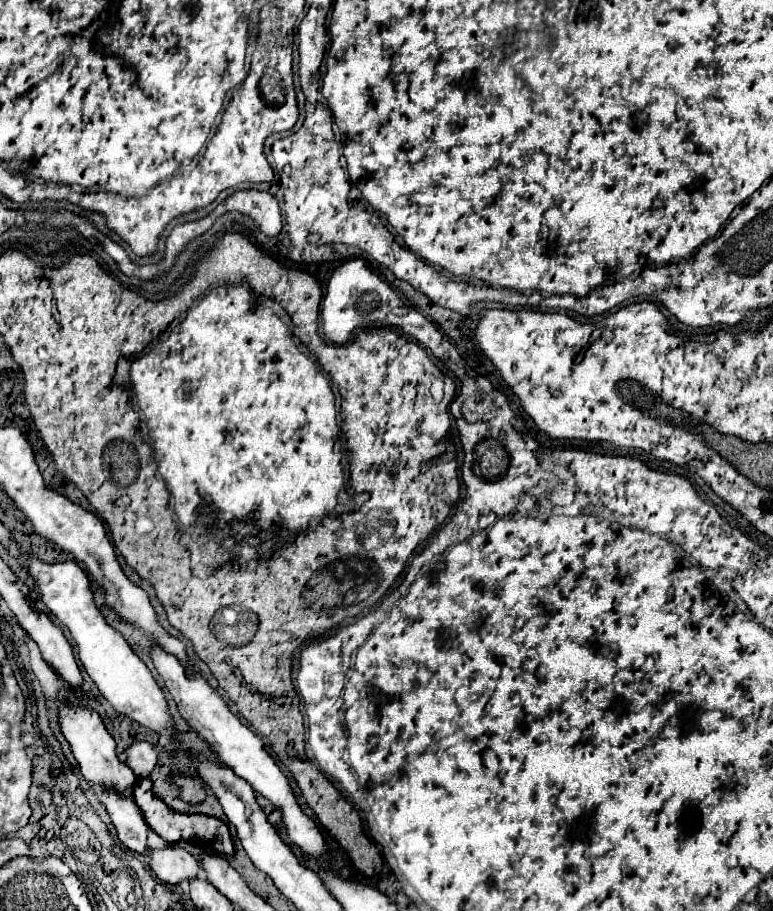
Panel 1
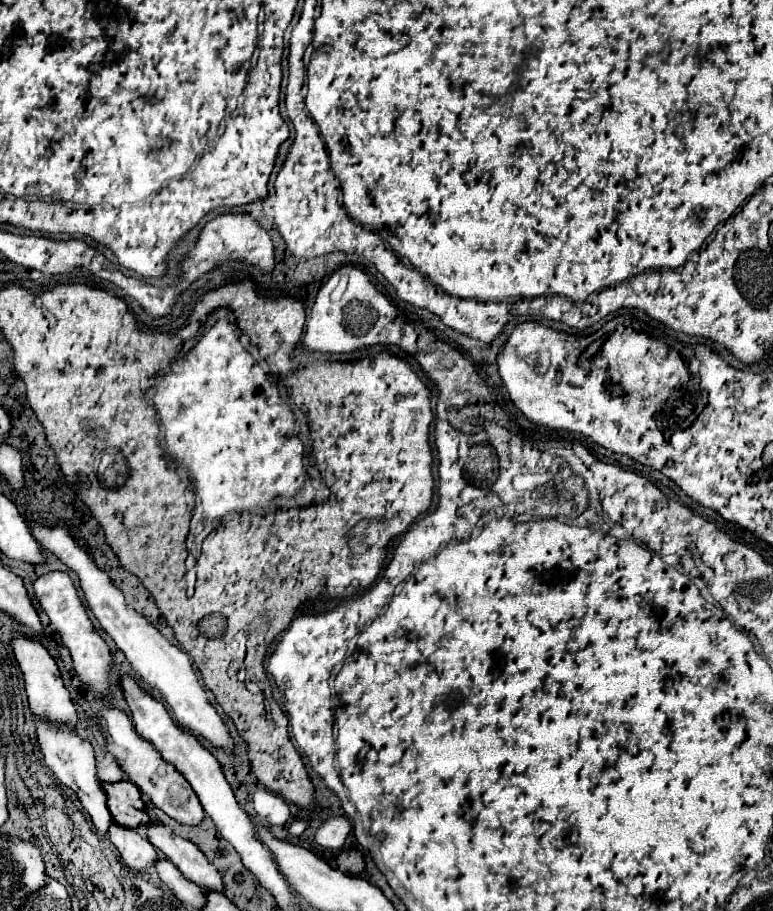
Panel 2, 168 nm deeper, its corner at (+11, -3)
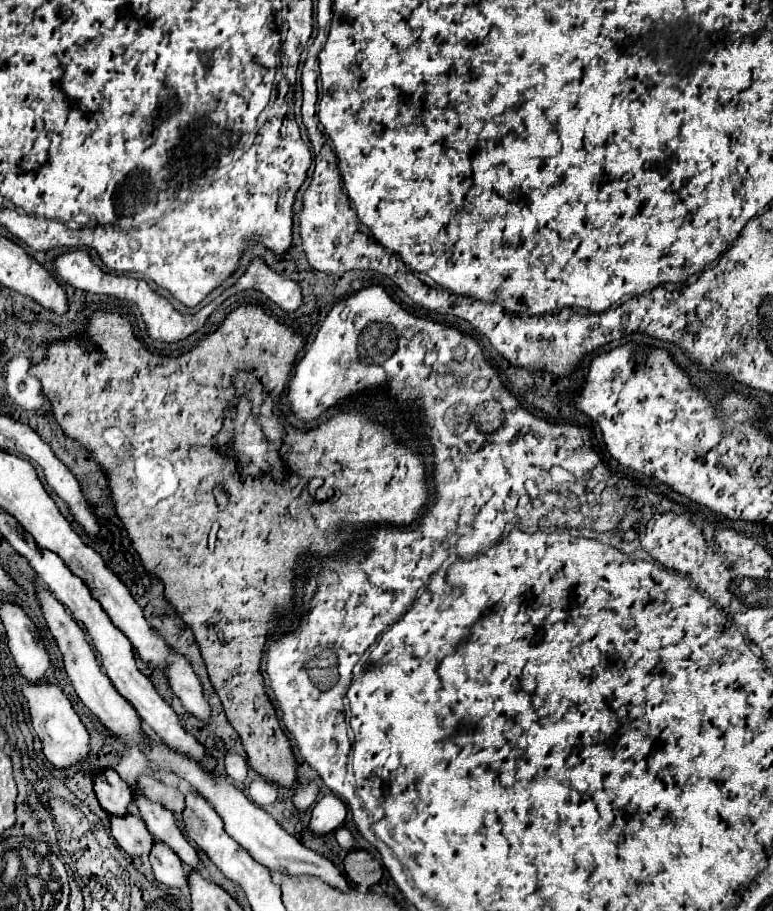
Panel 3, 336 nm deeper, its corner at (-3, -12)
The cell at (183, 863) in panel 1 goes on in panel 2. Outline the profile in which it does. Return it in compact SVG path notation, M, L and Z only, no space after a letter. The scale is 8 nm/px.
M112 823L112 829L108 829L108 839L116 845L122 861L136 871L144 871L158 859L156 849L138 829L128 829L124 825Z

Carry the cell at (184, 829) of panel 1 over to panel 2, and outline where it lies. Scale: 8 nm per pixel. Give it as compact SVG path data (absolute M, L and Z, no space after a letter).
M130 781L102 783L104 793L108 793L108 809L112 819L124 827L142 827L148 823L148 813L140 799L140 789Z

